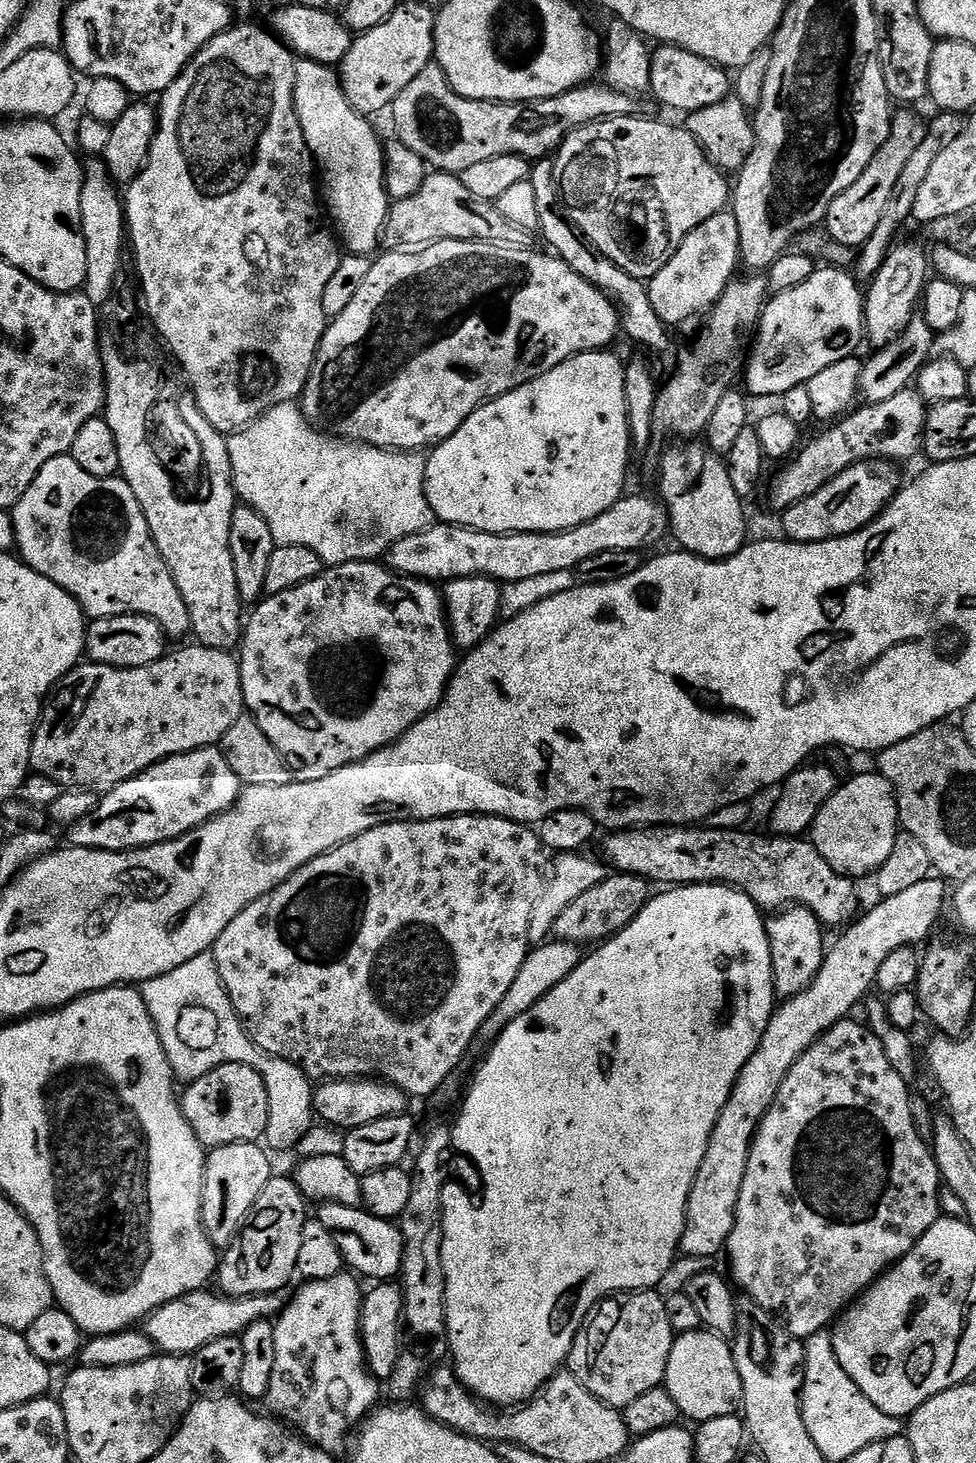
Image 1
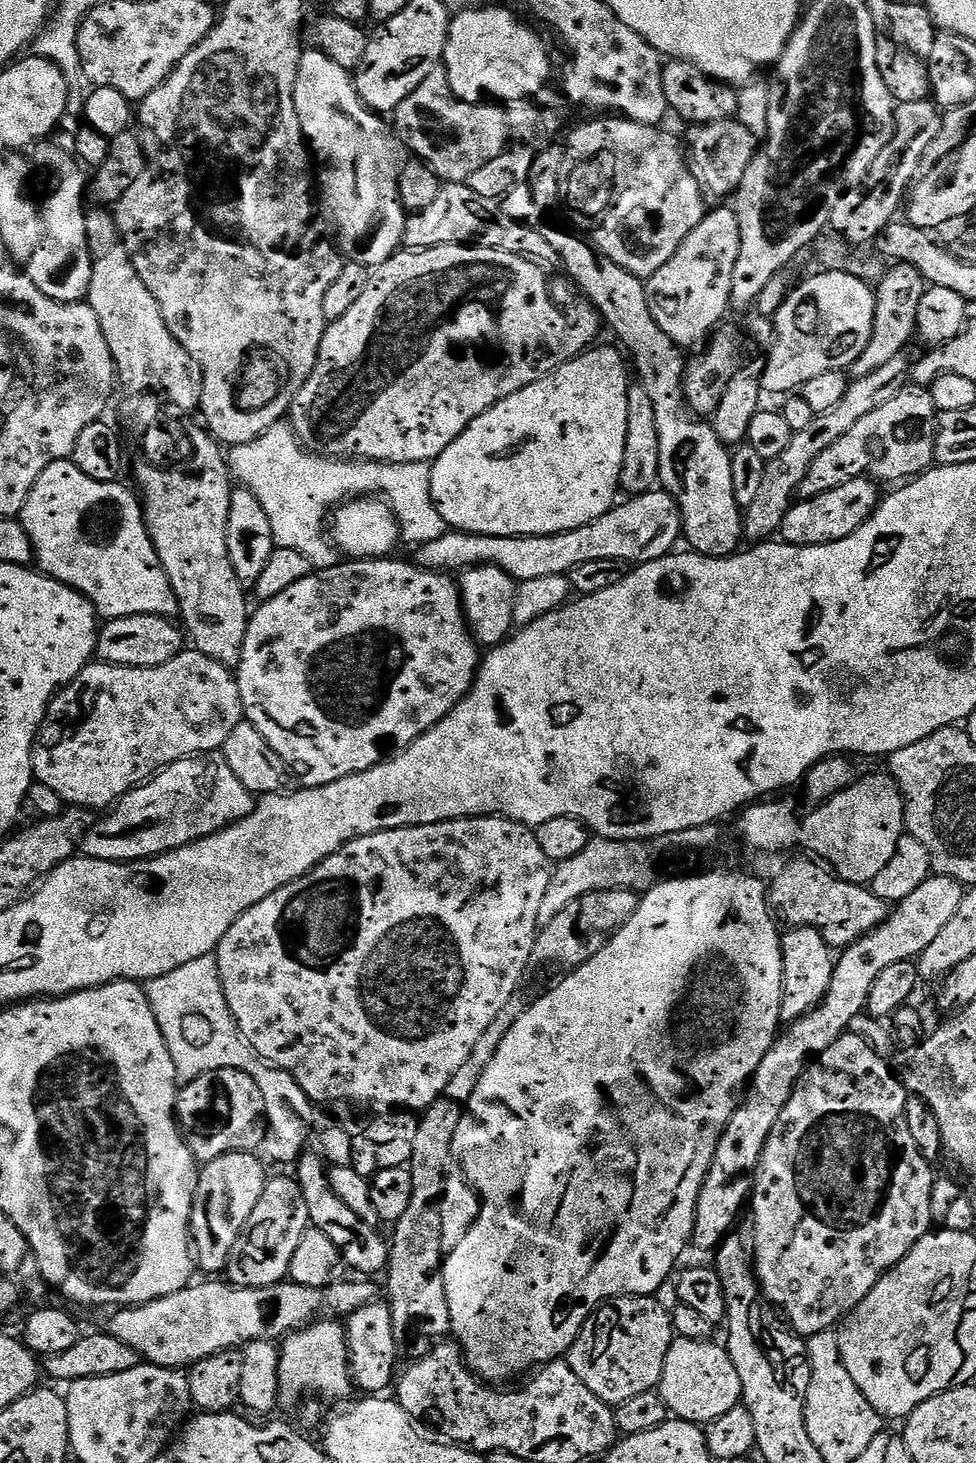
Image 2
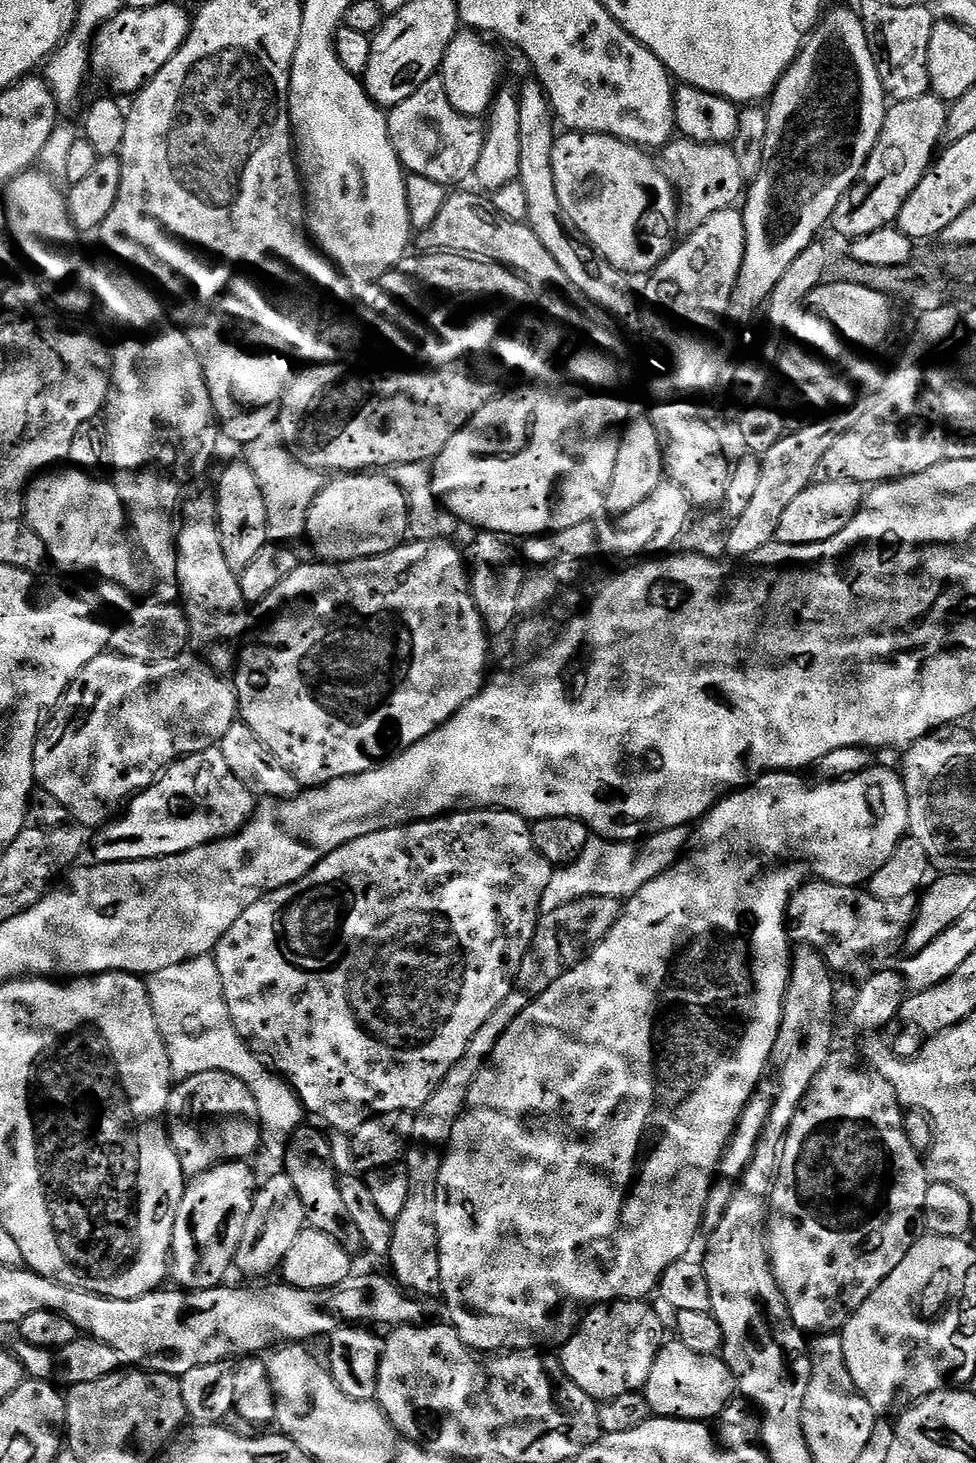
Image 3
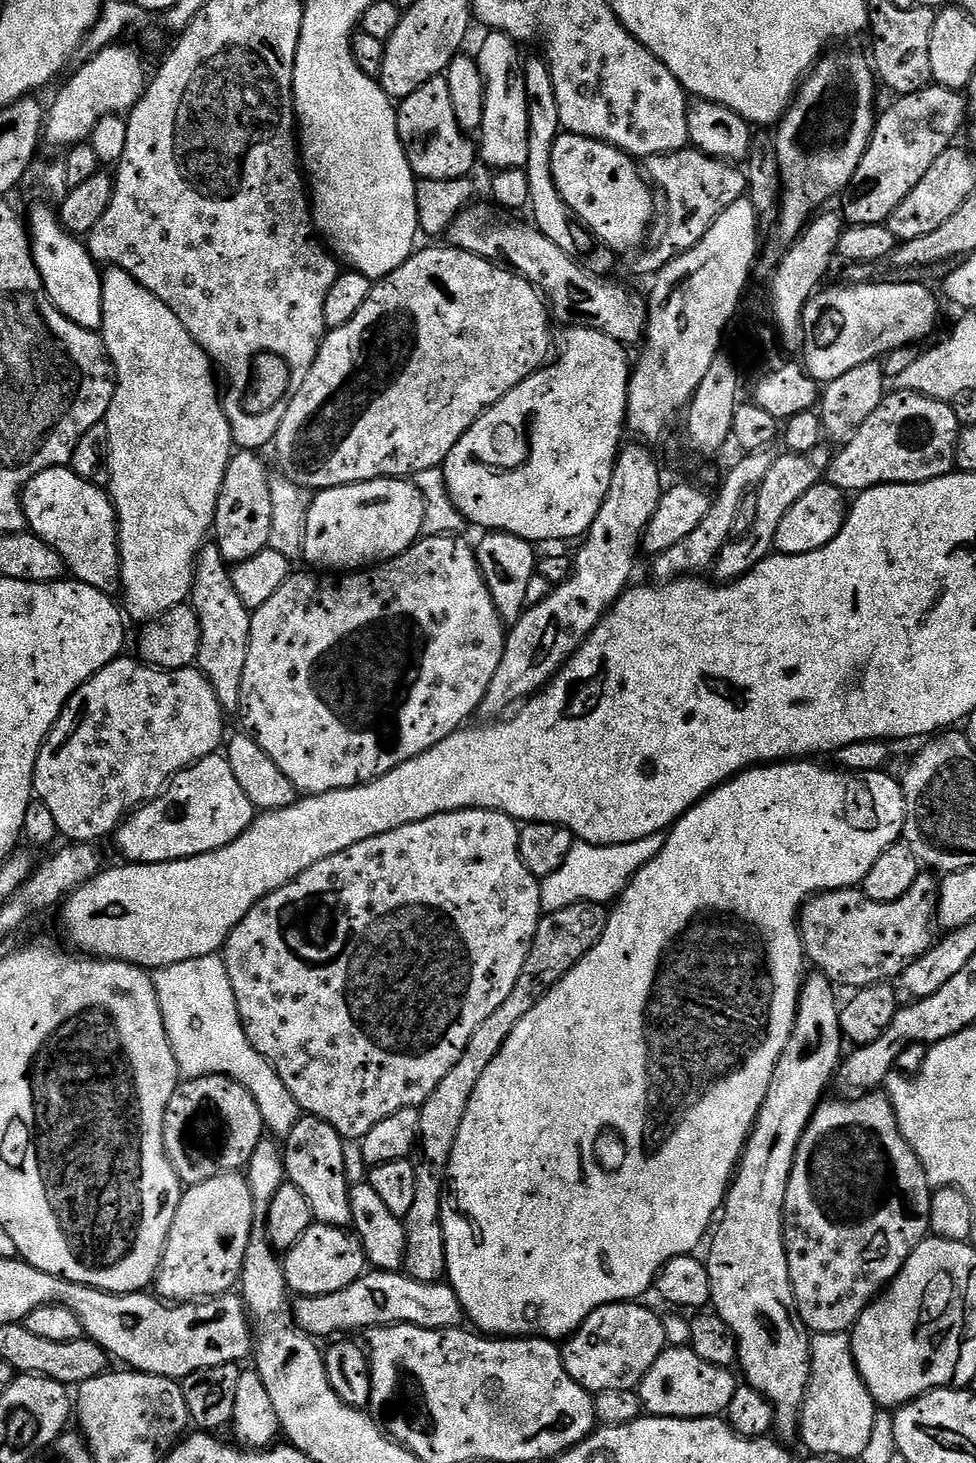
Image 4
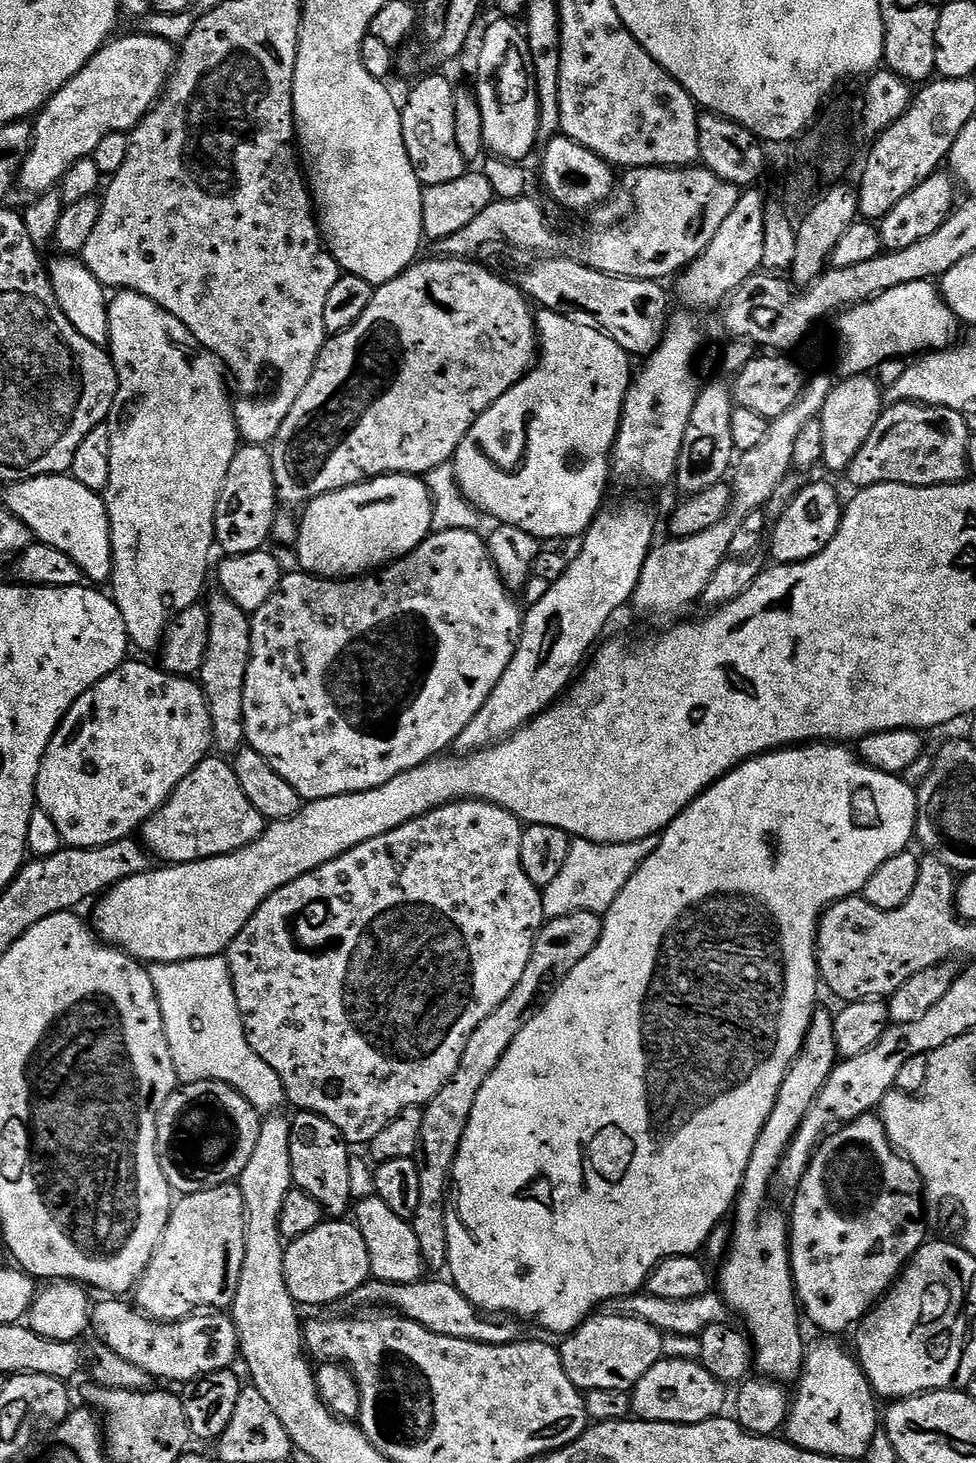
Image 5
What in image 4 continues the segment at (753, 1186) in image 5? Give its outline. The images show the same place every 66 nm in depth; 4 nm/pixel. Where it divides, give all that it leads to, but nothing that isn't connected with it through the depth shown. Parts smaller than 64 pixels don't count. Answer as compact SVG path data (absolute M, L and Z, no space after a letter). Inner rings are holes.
M813 971L801 984L800 1001L790 1042L786 1044L786 1050L782 1050L782 1058L778 1058L778 1066L774 1070L774 1078L766 1094L766 1102L762 1102L762 1110L756 1115L752 1133L744 1143L744 1152L740 1155L734 1179L729 1184L728 1194L724 1198L722 1215L707 1245L709 1248L706 1263L712 1295L711 1307L733 1331L737 1340L738 1367L744 1371L743 1379L751 1388L758 1390L758 1394L762 1394L772 1403L774 1432L784 1442L794 1438L796 1440L801 1435L801 1408L804 1406L808 1384L811 1382L812 1342L812 1336L802 1322L800 1311L796 1309L796 1295L790 1282L790 1266L784 1245L784 1203L798 1142L810 1118L815 1114L816 1107L825 1099L824 1091L837 1075L846 1052L846 1041L840 1029L842 1004L841 1001L836 1001L835 991L837 992L837 989L832 981L818 971Z

